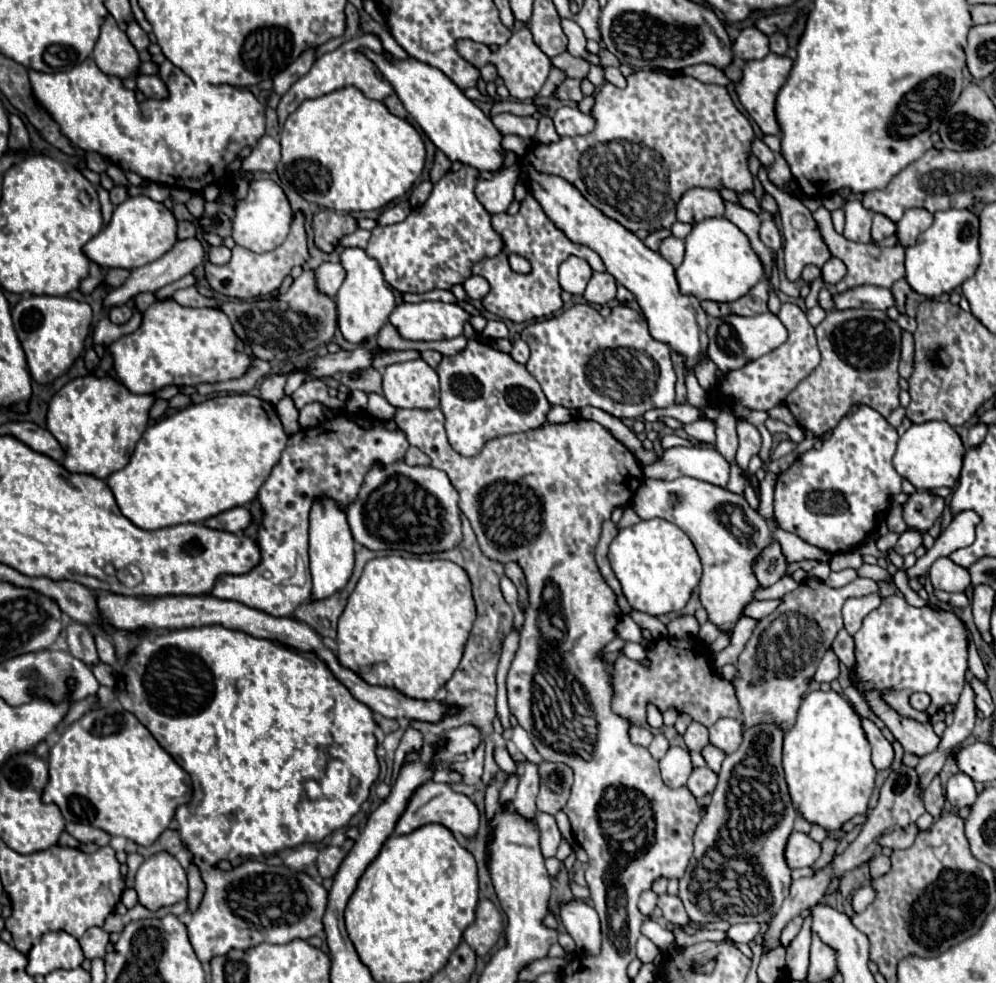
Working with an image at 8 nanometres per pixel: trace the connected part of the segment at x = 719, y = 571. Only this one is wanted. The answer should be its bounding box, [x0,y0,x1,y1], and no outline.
[631,475,773,637]

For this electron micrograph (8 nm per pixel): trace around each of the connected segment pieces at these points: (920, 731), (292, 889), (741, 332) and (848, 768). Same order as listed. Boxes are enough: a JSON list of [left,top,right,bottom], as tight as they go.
[[867,693,941,757],[187,857,329,963],[707,311,787,371],[783,691,875,831]]

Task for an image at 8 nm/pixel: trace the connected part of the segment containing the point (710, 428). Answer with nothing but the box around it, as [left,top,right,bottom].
[677,417,717,443]

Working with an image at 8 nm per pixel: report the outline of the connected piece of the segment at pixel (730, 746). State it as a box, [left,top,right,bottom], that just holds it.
[709,719,743,755]

